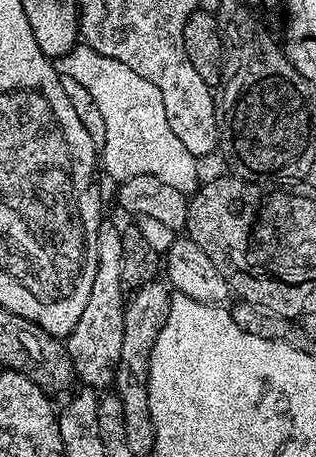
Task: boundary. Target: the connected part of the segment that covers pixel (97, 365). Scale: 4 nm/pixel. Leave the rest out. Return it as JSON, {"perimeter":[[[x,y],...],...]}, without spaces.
{"perimeter":[[[109,219],[102,220],[97,232],[97,270],[95,283],[91,283],[91,299],[87,299],[87,307],[83,307],[83,315],[79,315],[79,323],[70,331],[67,338],[69,358],[73,364],[74,374],[81,377],[86,386],[101,391],[101,388],[112,386],[113,376],[119,363],[119,351],[123,351],[123,319],[125,318],[125,303],[127,300],[126,286],[121,284],[123,275],[123,245],[121,229],[113,226]]]}

